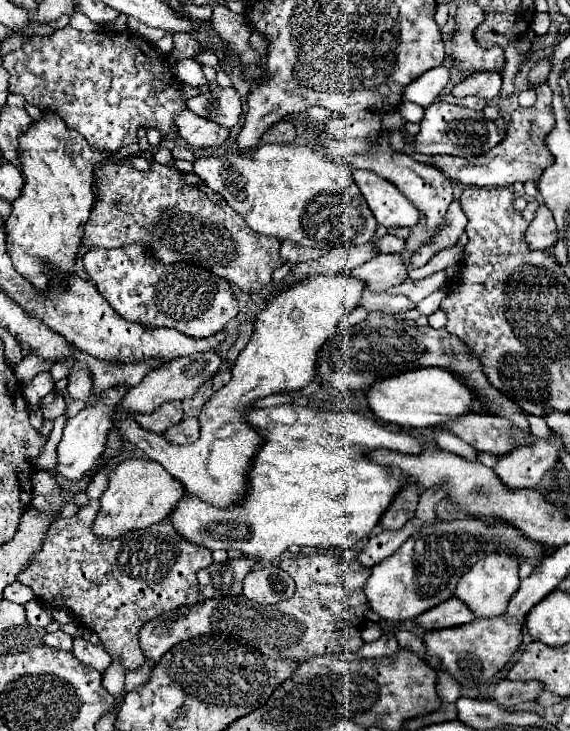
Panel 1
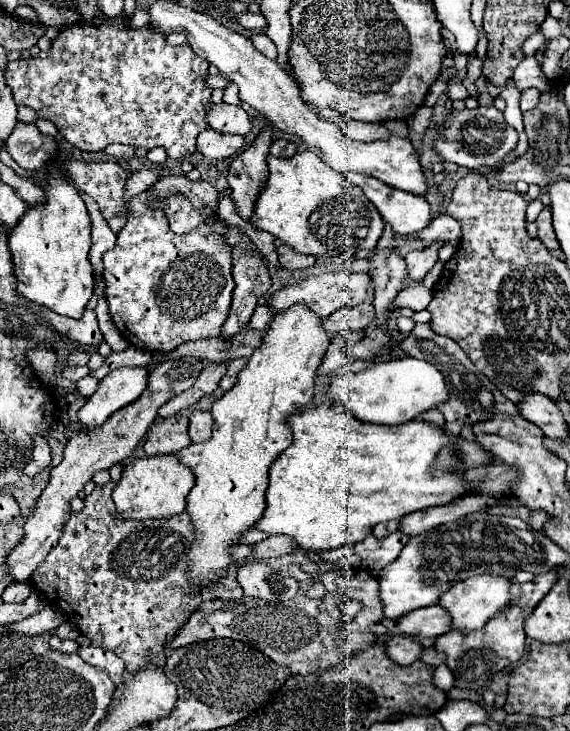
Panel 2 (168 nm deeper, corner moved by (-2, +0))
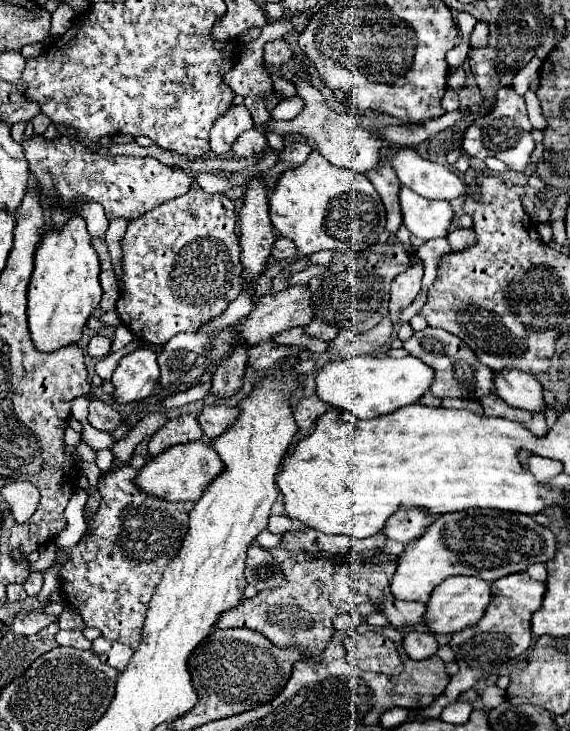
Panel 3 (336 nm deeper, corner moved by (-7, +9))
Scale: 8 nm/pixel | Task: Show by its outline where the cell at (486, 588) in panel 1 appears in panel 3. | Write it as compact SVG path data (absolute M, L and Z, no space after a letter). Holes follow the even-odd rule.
M468 575L448 577L432 591L432 597L428 601L428 627L434 633L456 633L460 629L476 625L490 603L490 589L492 583L480 577L468 577Z

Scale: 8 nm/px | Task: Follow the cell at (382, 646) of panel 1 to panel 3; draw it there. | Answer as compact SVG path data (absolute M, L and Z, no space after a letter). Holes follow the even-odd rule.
M410 631L404 635L404 651L410 659L428 659L436 653L438 643L434 639L434 635L426 633L426 631Z

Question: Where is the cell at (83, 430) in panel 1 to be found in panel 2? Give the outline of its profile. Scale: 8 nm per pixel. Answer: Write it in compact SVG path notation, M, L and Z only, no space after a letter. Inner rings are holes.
M147 366L143 368L117 368L109 372L95 394L79 410L79 420L83 428L101 426L113 412L135 402L147 388Z

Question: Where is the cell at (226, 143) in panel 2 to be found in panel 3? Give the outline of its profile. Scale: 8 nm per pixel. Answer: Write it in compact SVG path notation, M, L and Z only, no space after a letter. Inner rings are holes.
M248 129L244 131L234 143L232 143L232 153L234 155L240 155L240 157L250 157L258 151L262 151L266 147L266 137L258 131L258 129Z

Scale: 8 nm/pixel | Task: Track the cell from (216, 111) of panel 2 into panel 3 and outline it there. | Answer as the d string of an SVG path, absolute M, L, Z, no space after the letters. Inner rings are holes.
M232 105L226 113L222 113L212 129L210 129L210 149L218 155L228 153L232 147L232 141L236 141L236 137L246 131L252 129L254 121L250 111L244 105Z

